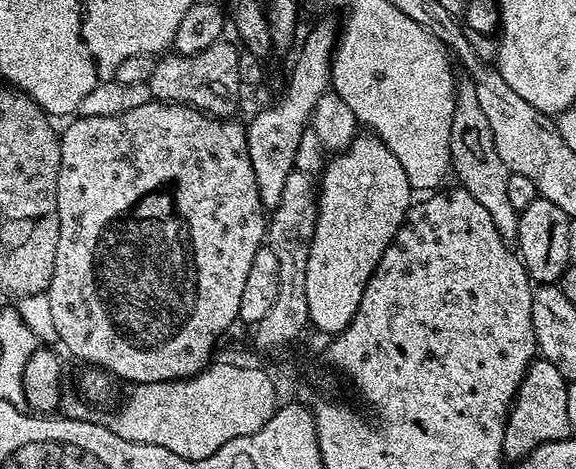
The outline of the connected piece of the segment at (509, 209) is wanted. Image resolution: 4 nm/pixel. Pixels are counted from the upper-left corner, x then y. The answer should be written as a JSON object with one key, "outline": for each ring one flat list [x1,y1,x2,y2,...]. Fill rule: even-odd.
{"outline":[[467,77,456,84,456,100,454,101,454,117,450,121,450,153,452,154,451,170,456,171,455,182,464,188,474,201,479,201,486,213,494,220,494,229,506,241,515,240,518,233,520,212,510,205,506,194,506,181,509,171,502,165,502,157,498,157,498,149,494,149,494,133,490,133,490,121,486,121,486,113,478,106,478,93,474,93,474,85]]}

